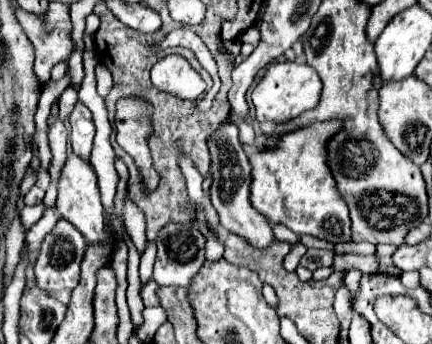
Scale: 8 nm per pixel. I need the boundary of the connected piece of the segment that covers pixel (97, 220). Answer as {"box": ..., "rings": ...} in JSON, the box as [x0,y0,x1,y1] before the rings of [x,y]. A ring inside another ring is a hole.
{"box":[57,155,111,245],"rings":[[[69,155],[67,157],[67,163],[63,167],[63,173],[61,173],[61,181],[59,181],[59,195],[57,195],[57,209],[59,209],[59,215],[67,221],[71,221],[85,237],[85,241],[89,245],[97,245],[97,243],[109,243],[111,241],[111,235],[107,231],[107,225],[105,225],[105,211],[103,211],[103,205],[101,205],[101,199],[99,199],[99,189],[97,189],[97,175],[93,171],[93,167],[79,159],[77,155]]]}

